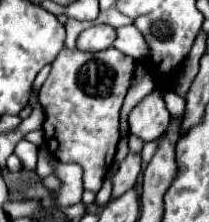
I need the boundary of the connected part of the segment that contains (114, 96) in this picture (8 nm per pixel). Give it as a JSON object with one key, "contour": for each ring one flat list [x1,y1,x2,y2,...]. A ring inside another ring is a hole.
{"contour":[[110,47,100,53,62,49,52,61,48,79,40,89,40,103,46,109,44,141,52,157,64,163,78,163,84,169,84,187,98,193,120,141,120,107,134,79,136,59]]}

